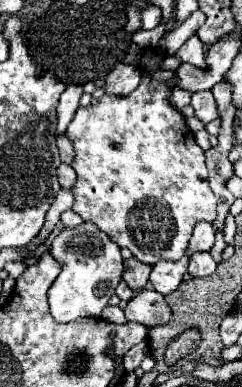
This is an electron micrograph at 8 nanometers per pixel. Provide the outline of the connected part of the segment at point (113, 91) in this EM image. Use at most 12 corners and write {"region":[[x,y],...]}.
{"region":[[118,63],[104,83],[106,95],[128,95],[140,83],[140,71]]}

